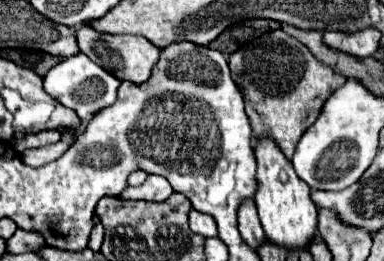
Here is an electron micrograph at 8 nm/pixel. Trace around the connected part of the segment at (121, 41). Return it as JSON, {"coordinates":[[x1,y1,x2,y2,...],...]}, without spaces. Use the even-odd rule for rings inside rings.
{"coordinates":[[83,24,77,32,77,42,83,54,87,54,95,64,103,66,107,72,111,72,115,78,119,80,129,80,135,84,147,82,151,76,153,66,159,60,159,48,153,46,147,38,143,36,129,36,129,34,121,34,121,36,113,36,113,34,101,34,97,30,93,30,91,26]]}

